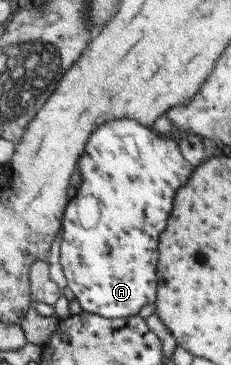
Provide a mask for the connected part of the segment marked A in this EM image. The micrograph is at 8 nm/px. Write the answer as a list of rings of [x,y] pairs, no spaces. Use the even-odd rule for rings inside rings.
[[[115,119],[115,121],[106,121],[101,127],[97,127],[91,133],[89,140],[85,145],[86,149],[80,158],[78,167],[83,176],[83,183],[77,191],[75,197],[68,200],[66,209],[62,218],[62,230],[60,245],[60,263],[63,273],[67,279],[69,289],[73,292],[75,298],[79,301],[83,312],[95,313],[101,317],[114,320],[119,317],[131,316],[138,314],[141,307],[154,303],[157,294],[157,261],[159,261],[159,235],[165,231],[167,227],[167,217],[173,209],[173,197],[177,193],[177,189],[181,189],[191,173],[193,173],[193,165],[183,158],[179,144],[170,138],[163,137],[161,134],[153,131],[152,127],[143,127],[141,123],[137,123],[135,119]]]

